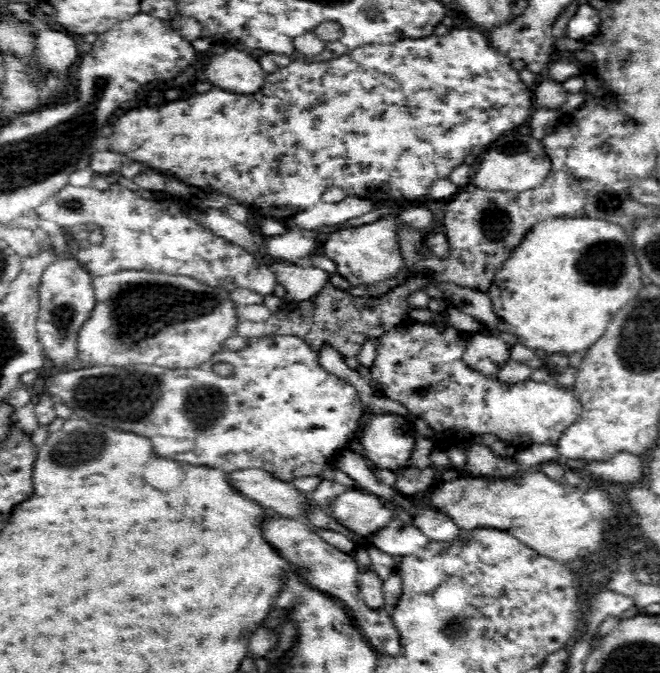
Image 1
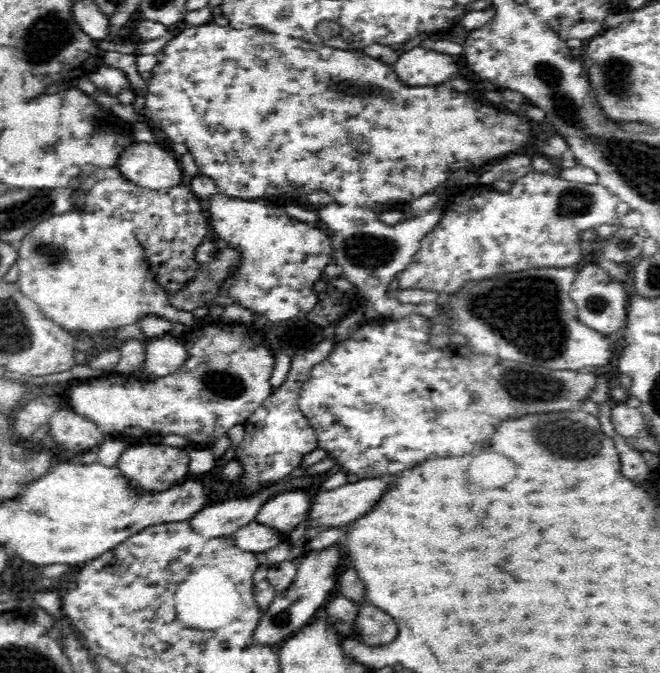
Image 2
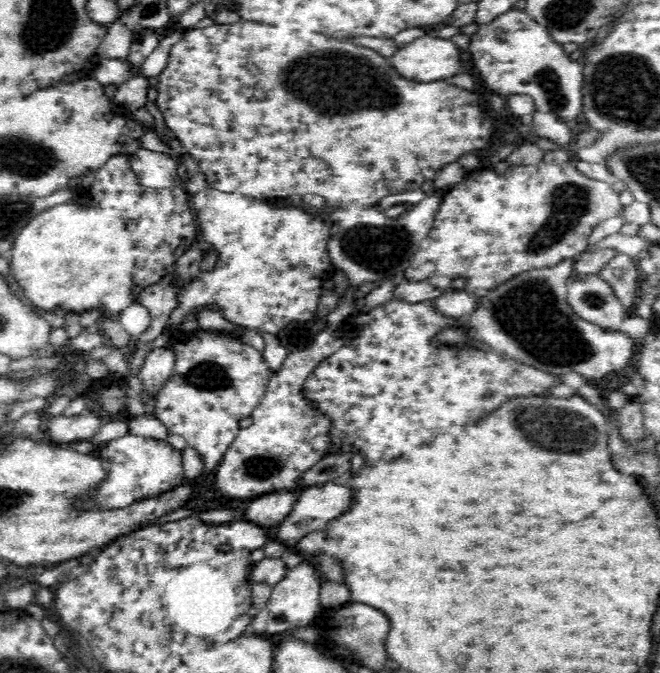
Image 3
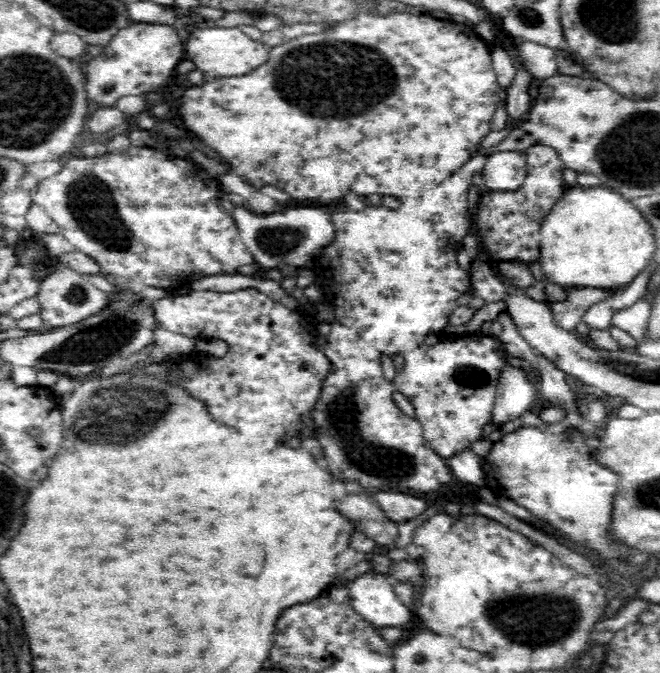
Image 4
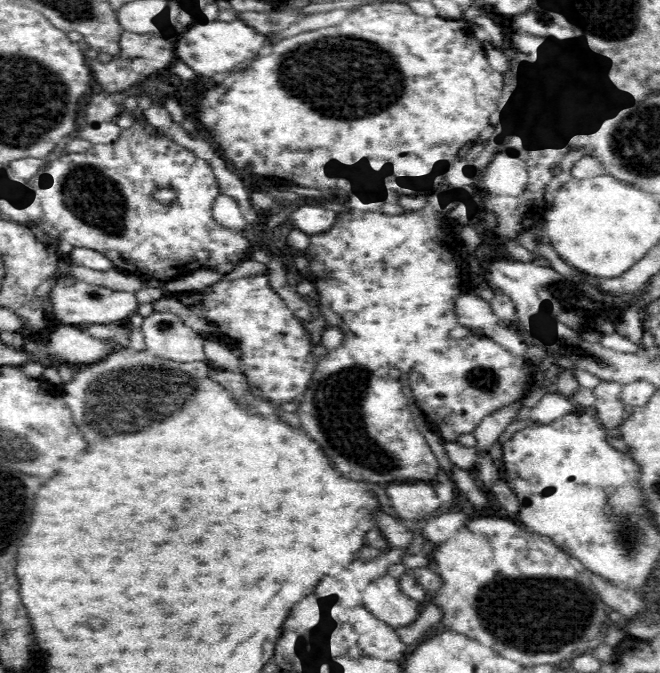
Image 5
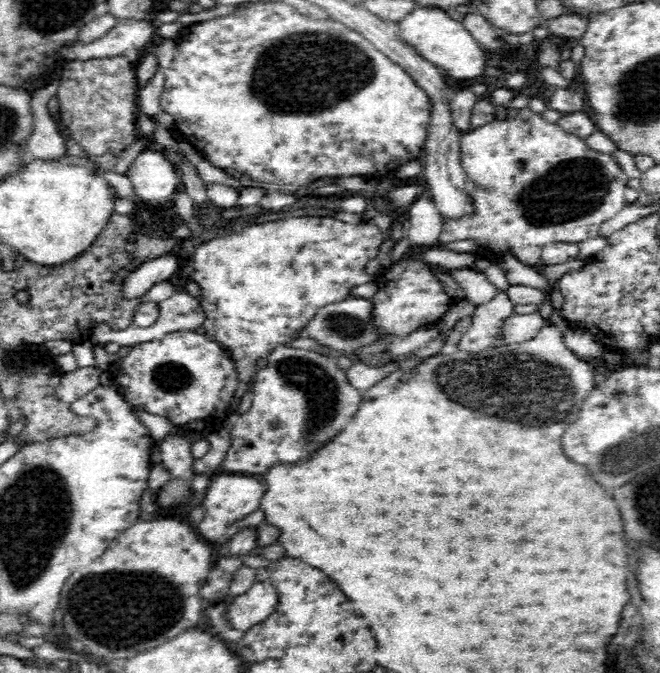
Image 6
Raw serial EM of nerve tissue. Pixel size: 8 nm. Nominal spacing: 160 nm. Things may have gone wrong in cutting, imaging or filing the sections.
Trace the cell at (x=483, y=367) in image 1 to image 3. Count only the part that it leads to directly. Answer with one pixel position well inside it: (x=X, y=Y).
(x=156, y=368)

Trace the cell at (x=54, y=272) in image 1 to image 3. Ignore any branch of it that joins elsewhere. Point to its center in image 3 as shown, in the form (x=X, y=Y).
(x=591, y=299)

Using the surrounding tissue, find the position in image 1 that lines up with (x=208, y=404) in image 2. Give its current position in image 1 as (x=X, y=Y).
(x=451, y=404)

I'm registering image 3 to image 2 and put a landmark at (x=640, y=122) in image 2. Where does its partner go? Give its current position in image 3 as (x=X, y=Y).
(x=640, y=122)

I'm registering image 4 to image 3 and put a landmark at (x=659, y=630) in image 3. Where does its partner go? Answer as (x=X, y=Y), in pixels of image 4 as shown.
(x=0, y=630)

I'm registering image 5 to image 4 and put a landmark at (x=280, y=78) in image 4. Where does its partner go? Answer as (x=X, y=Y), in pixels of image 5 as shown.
(x=280, y=78)

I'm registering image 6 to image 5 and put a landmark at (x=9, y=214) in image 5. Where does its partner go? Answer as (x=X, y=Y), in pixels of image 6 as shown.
(x=650, y=214)

